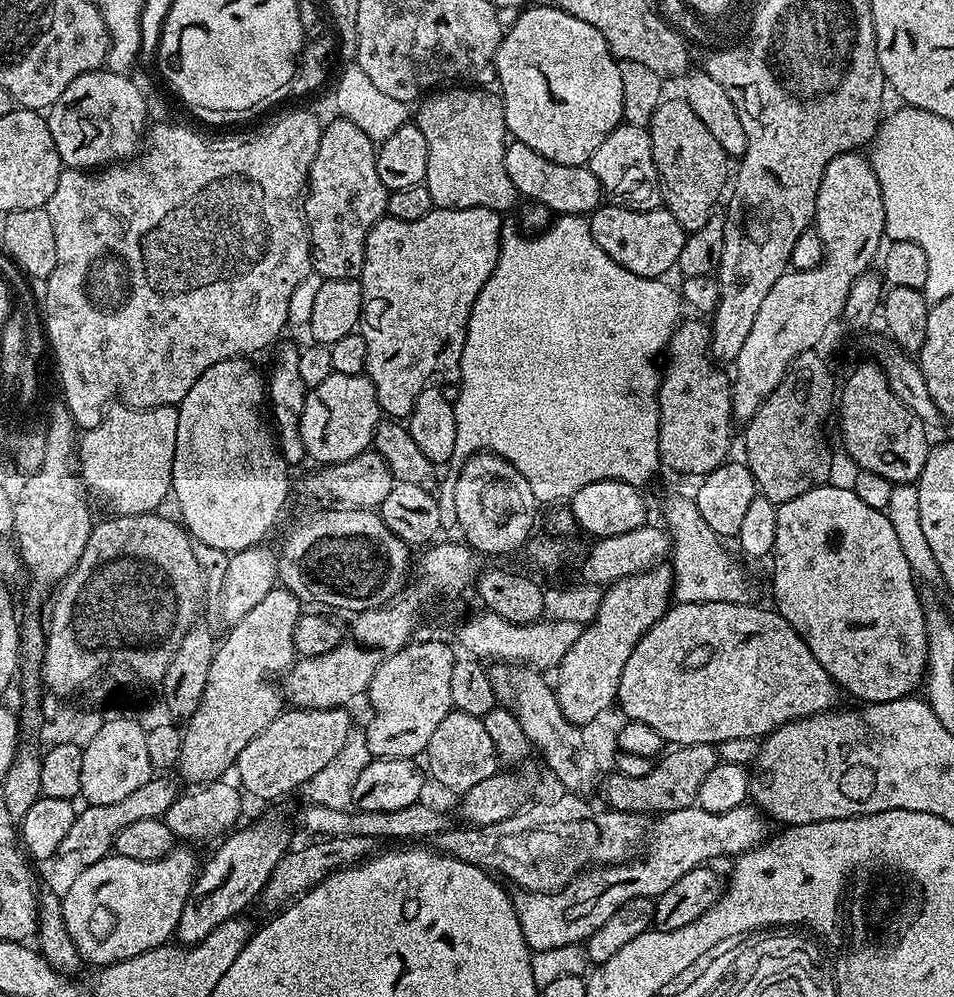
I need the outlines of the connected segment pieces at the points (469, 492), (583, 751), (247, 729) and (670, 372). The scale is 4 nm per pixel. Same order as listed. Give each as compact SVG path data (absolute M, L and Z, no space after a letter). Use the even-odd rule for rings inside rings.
M476 452L468 460L459 465L460 473L451 485L454 490L454 509L457 510L458 532L464 536L469 548L488 556L504 556L507 552L516 552L527 545L533 535L532 527L536 524L536 508L538 501L534 498L534 490L530 490L530 482L510 466L501 456L493 452Z
M496 662L488 668L488 677L494 686L494 694L497 701L503 707L508 708L516 715L522 730L526 730L526 738L532 743L533 749L544 759L544 764L556 775L556 780L561 784L561 789L572 794L588 794L588 791L596 784L596 775L602 772L602 765L596 761L590 750L586 748L582 740L581 729L571 724L562 714L562 710L556 701L556 694L551 683L543 680L545 678L533 667L521 666L519 663Z
M277 586L250 610L241 620L235 621L228 632L228 637L219 641L216 653L210 666L210 674L206 680L206 694L202 696L202 702L198 710L189 717L186 727L183 729L182 754L178 765L179 779L185 780L185 785L199 786L211 784L213 780L221 779L225 775L224 771L231 769L236 763L238 754L246 750L246 742L254 738L274 718L279 716L282 711L282 692L279 687L271 684L271 676L275 672L284 674L291 669L298 653L295 646L295 628L299 624L302 615L302 605L300 599L290 590L283 586Z
M685 319L677 327L666 349L668 362L659 388L659 452L666 470L700 478L727 461L734 417L729 375L714 368L708 357L711 327L698 321L701 319L692 319L696 320Z

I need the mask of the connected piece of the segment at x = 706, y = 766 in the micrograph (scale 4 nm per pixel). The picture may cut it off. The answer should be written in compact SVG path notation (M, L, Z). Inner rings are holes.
M689 744L673 747L671 751L661 755L653 763L650 774L642 774L642 778L630 778L613 771L612 777L604 784L607 807L617 812L637 814L663 814L693 807L698 801L698 790L702 790L702 782L718 763L717 749L710 744Z

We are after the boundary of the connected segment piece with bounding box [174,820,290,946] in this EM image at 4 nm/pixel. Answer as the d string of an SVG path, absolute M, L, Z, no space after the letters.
M260 820L257 824L246 824L225 835L215 845L216 853L205 864L203 861L202 871L192 886L190 903L182 910L182 918L178 918L174 933L181 945L202 942L212 930L218 930L222 922L247 913L244 911L257 903L274 866L278 866L285 852L289 851L288 828L282 821Z

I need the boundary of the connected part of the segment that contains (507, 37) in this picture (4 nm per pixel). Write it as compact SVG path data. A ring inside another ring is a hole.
M548 4L525 7L500 37L495 66L500 84L498 95L504 101L504 121L511 139L530 146L530 150L538 150L538 154L554 162L587 165L594 150L624 118L620 65L606 38L590 22L582 22L582 18Z

